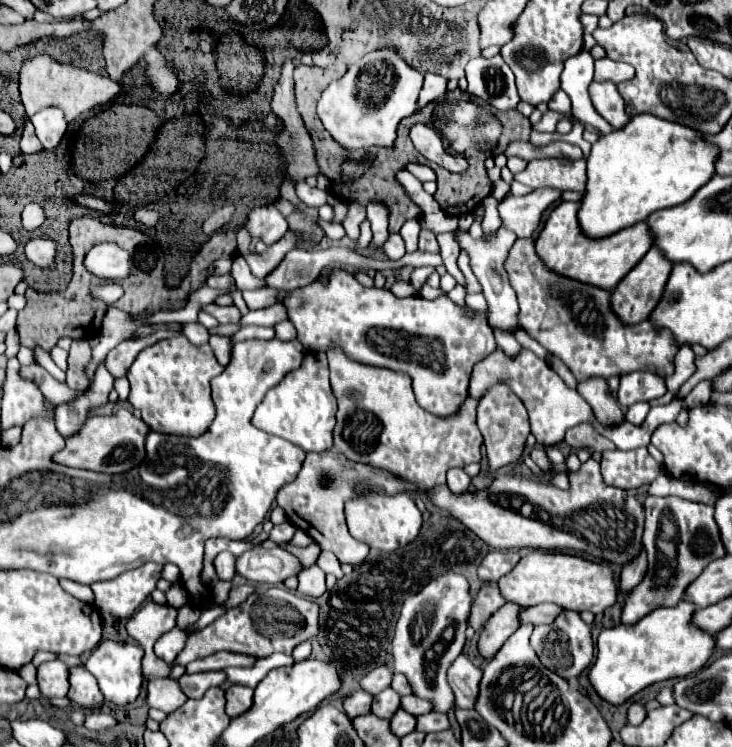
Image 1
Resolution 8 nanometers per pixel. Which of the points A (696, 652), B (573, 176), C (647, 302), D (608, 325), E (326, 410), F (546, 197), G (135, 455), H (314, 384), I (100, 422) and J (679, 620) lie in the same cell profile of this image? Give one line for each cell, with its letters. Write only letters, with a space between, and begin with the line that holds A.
A J
B
C
D
E H
F
G I

